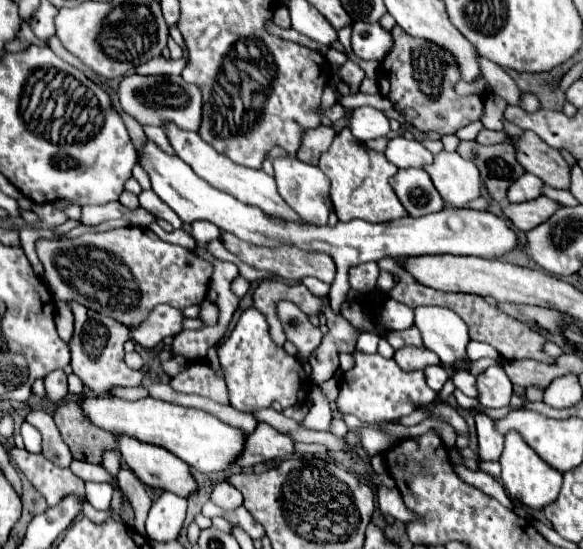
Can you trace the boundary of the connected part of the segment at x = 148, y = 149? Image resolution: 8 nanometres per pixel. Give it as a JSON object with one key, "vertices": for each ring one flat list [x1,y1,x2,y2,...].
{"vertices":[[146,139,138,157,140,167,148,173,152,191,184,221,210,221,218,229,234,233,242,241,248,241,258,247,278,247,292,245,308,253,326,253,336,263,336,279,330,287,330,305,334,311,346,301,350,291,348,269,368,263,380,261,384,257,420,257,420,255,476,255,476,257,500,257,510,249,518,247,518,235,510,229,504,217,496,217,488,211,472,211,472,209,442,209,438,213,430,213,424,217,402,217,388,223,366,223,362,219,354,219,350,223,330,225,310,225,304,221,282,221,280,217,266,217,262,209,254,205,246,205,228,193,214,189,210,183,202,181,180,157,164,153,152,139]]}

